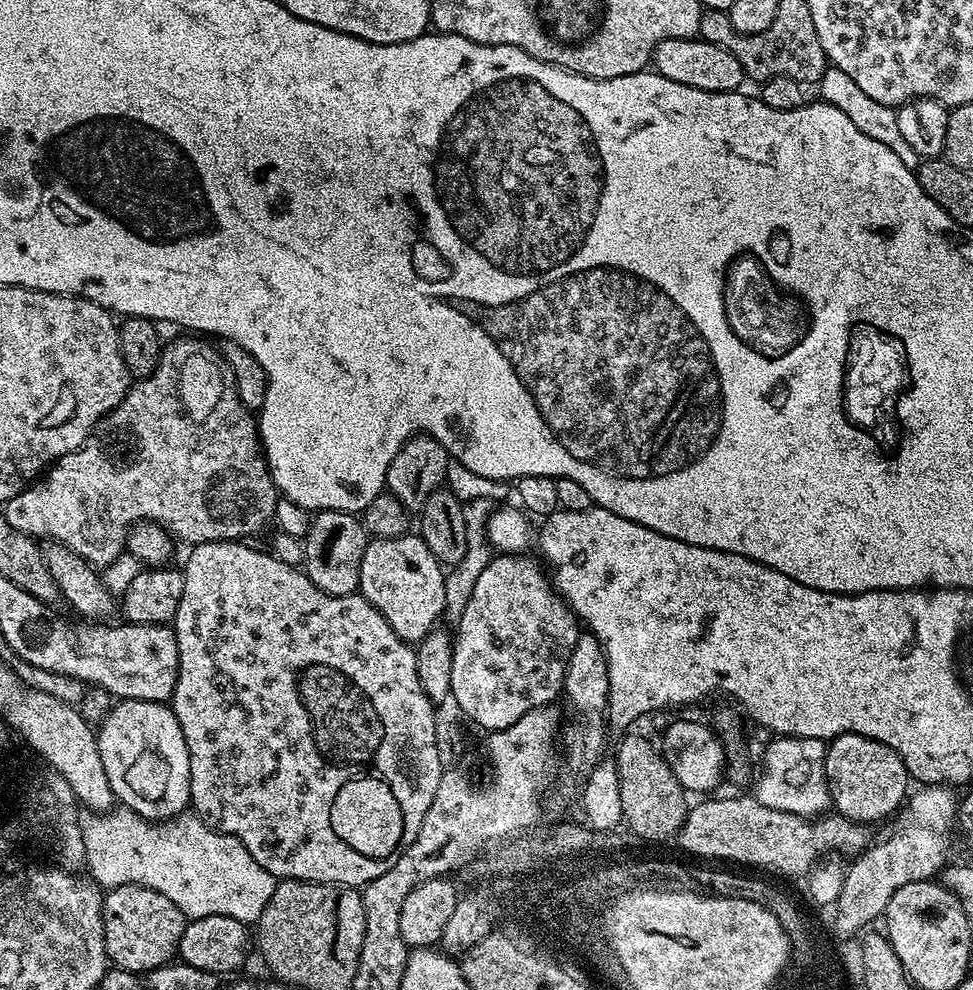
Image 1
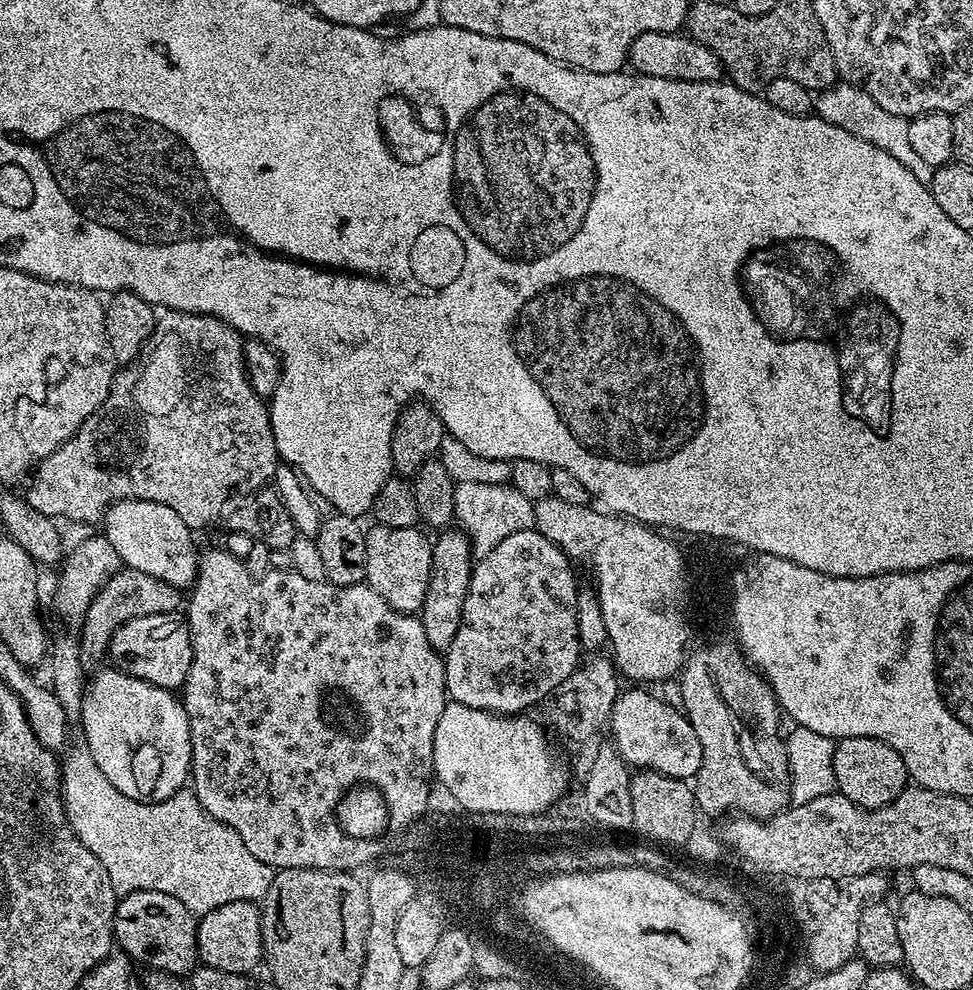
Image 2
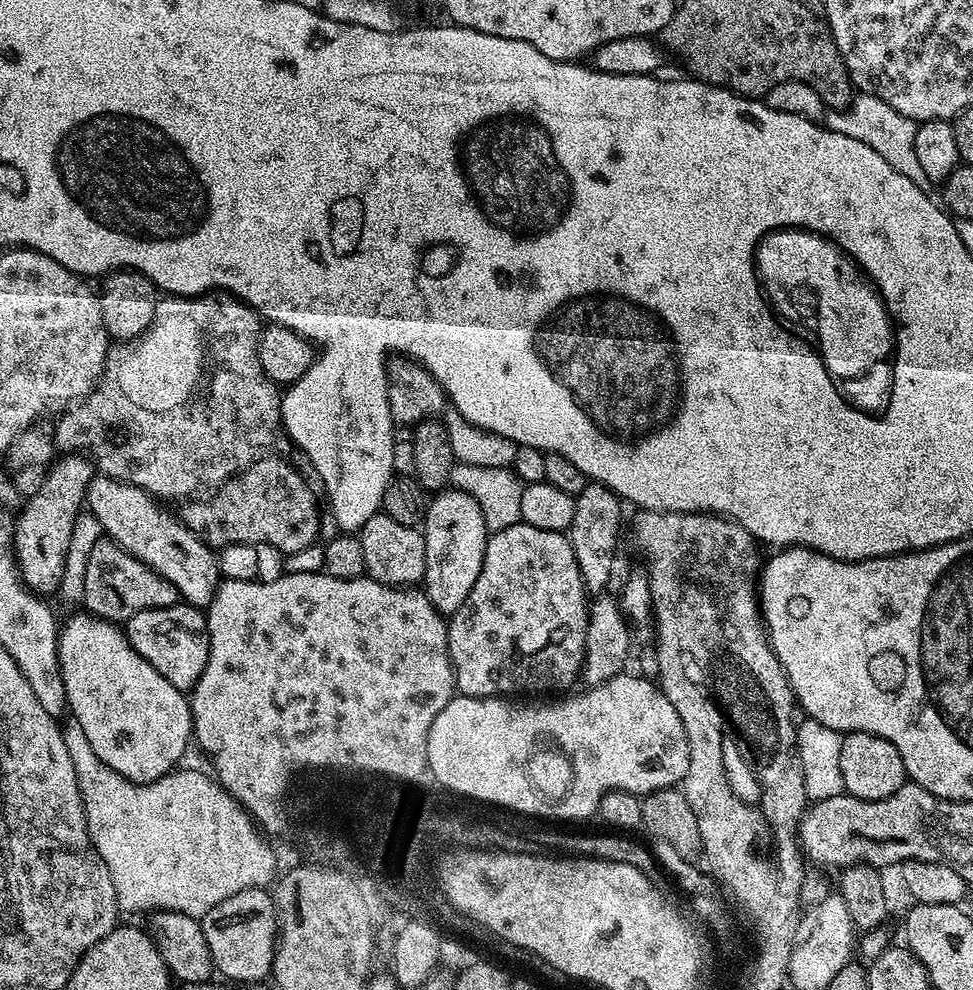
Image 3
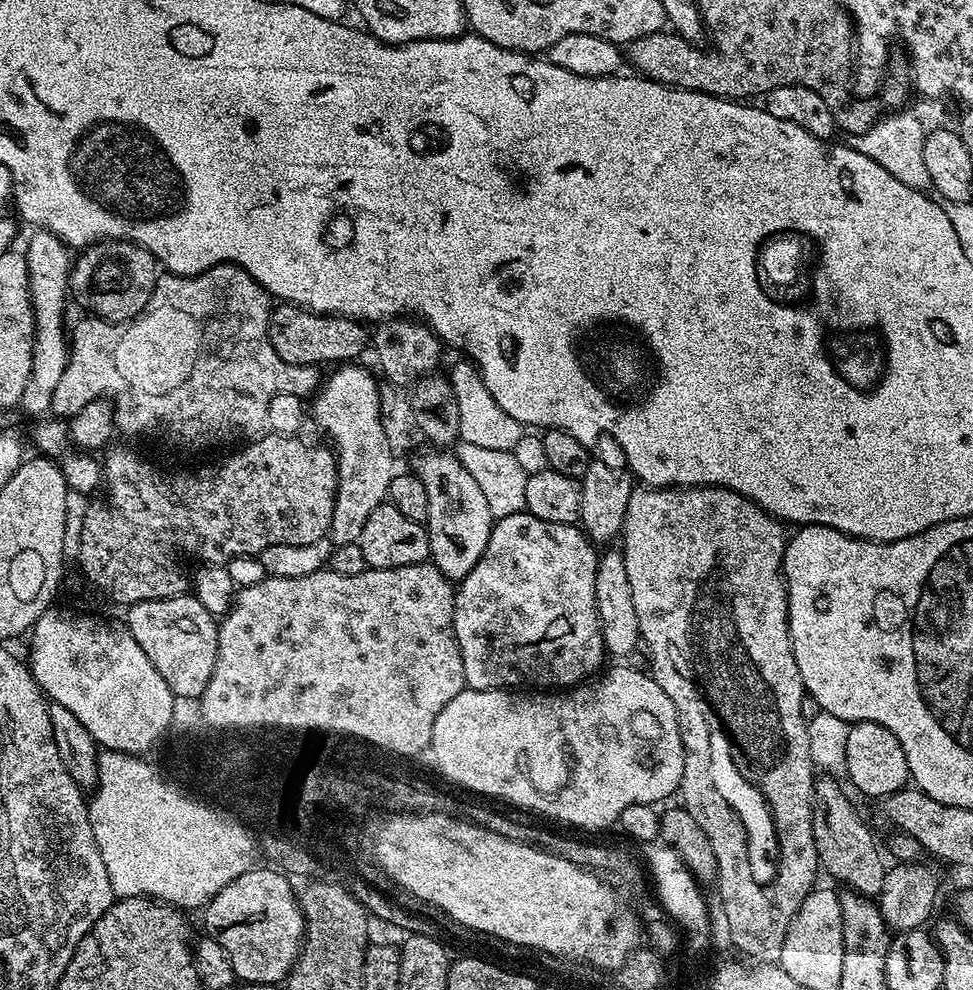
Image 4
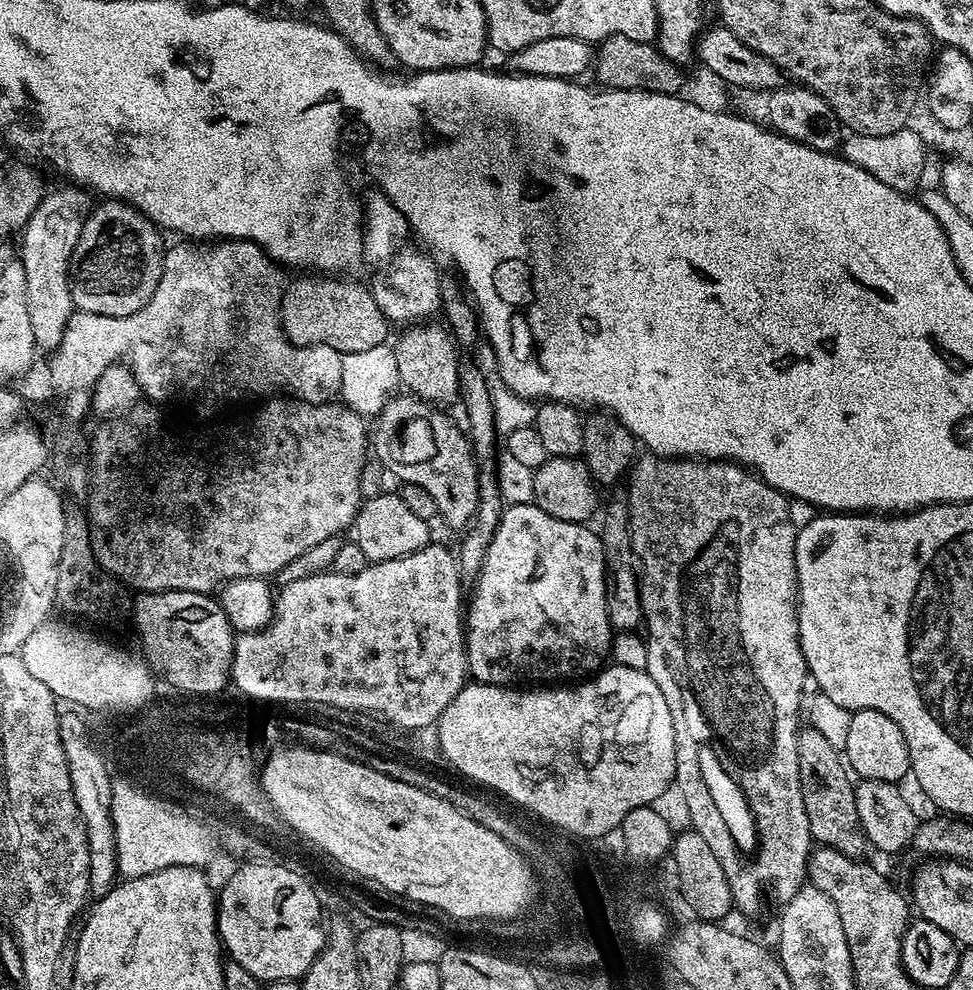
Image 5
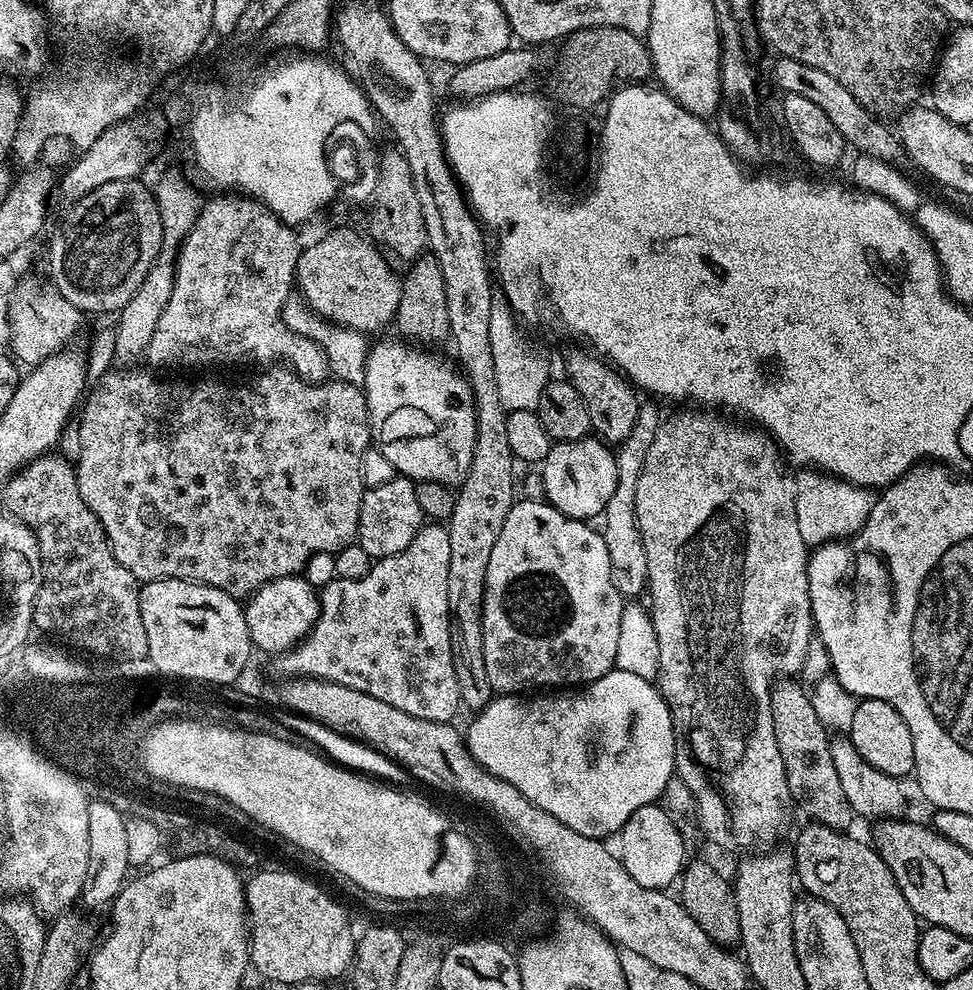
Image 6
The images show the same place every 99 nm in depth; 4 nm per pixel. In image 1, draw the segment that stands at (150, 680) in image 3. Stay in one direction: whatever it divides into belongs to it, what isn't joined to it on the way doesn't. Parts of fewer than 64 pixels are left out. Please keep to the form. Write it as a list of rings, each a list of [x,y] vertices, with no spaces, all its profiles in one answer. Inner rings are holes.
[[[122,700],[113,703],[108,716],[98,727],[96,741],[102,754],[102,766],[106,770],[106,778],[110,778],[112,793],[123,807],[153,822],[170,820],[189,807],[192,799],[190,754],[186,750],[186,738],[182,734],[182,726],[167,703],[159,704],[145,700]]]

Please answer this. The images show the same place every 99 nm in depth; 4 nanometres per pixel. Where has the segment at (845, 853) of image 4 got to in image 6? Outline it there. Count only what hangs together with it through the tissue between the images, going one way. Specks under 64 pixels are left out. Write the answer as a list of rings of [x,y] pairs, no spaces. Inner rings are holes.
[[[780,678],[772,685],[772,713],[778,750],[786,766],[786,782],[790,786],[792,803],[808,815],[809,821],[825,824],[837,830],[851,829],[854,813],[838,779],[834,757],[830,754],[829,729],[814,714],[814,706],[803,683],[792,678]]]

